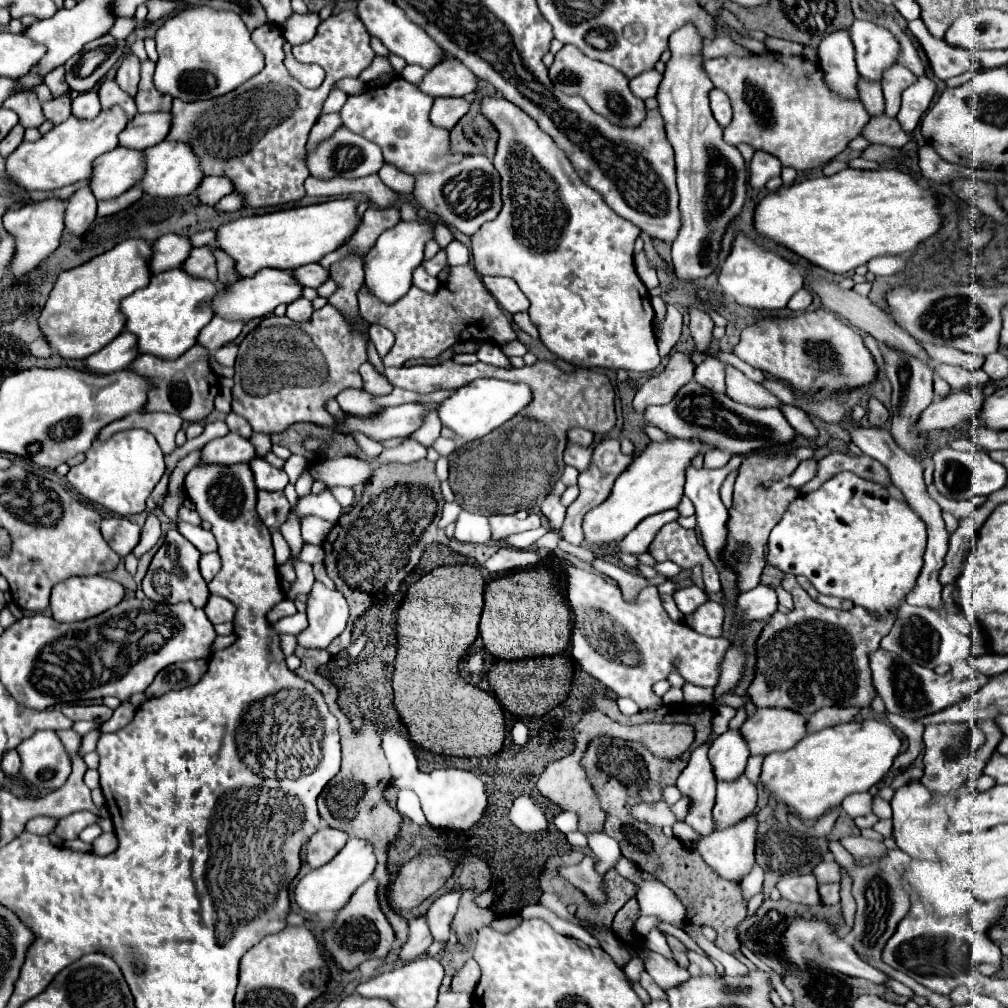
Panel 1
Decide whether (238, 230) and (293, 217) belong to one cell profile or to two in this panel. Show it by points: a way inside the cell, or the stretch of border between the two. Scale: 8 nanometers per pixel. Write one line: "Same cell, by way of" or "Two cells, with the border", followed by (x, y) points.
Same cell, by way of (248, 236)

